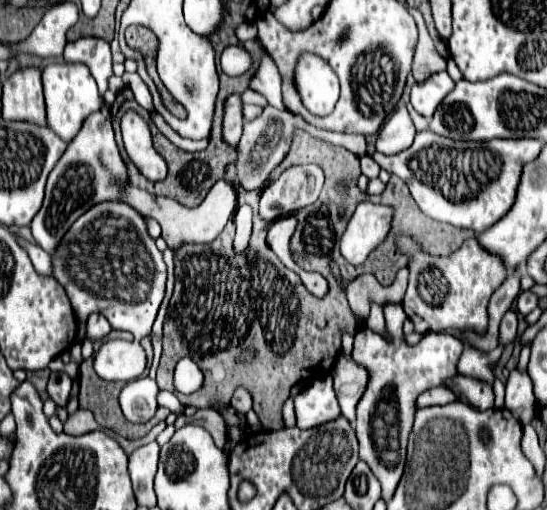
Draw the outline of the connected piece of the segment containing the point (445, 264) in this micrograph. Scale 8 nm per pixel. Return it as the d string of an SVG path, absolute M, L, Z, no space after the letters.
M398 237L398 247L410 253L410 283L404 297L404 311L414 323L416 333L458 327L462 331L474 329L474 333L484 333L488 325L488 301L494 289L502 285L508 277L506 267L496 255L484 251L476 239L468 239L458 251L448 257L432 257L416 251L416 243L408 237Z

